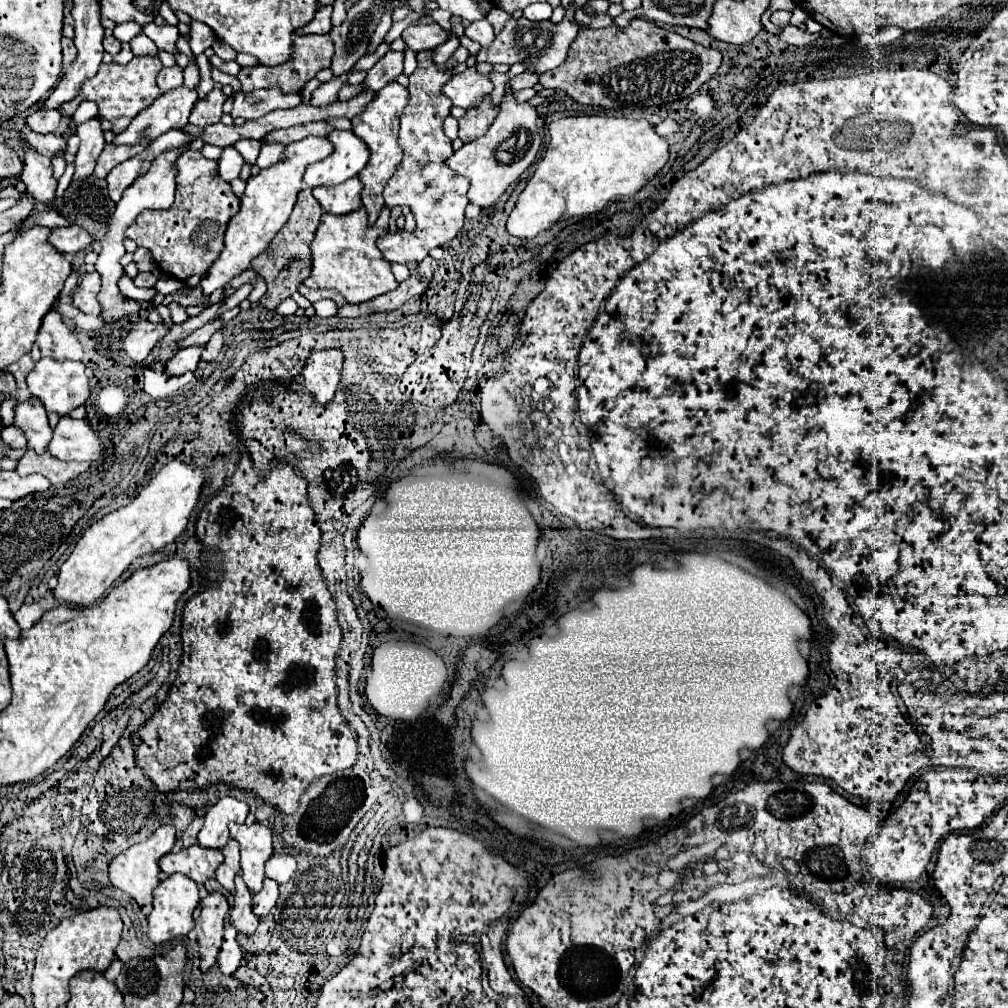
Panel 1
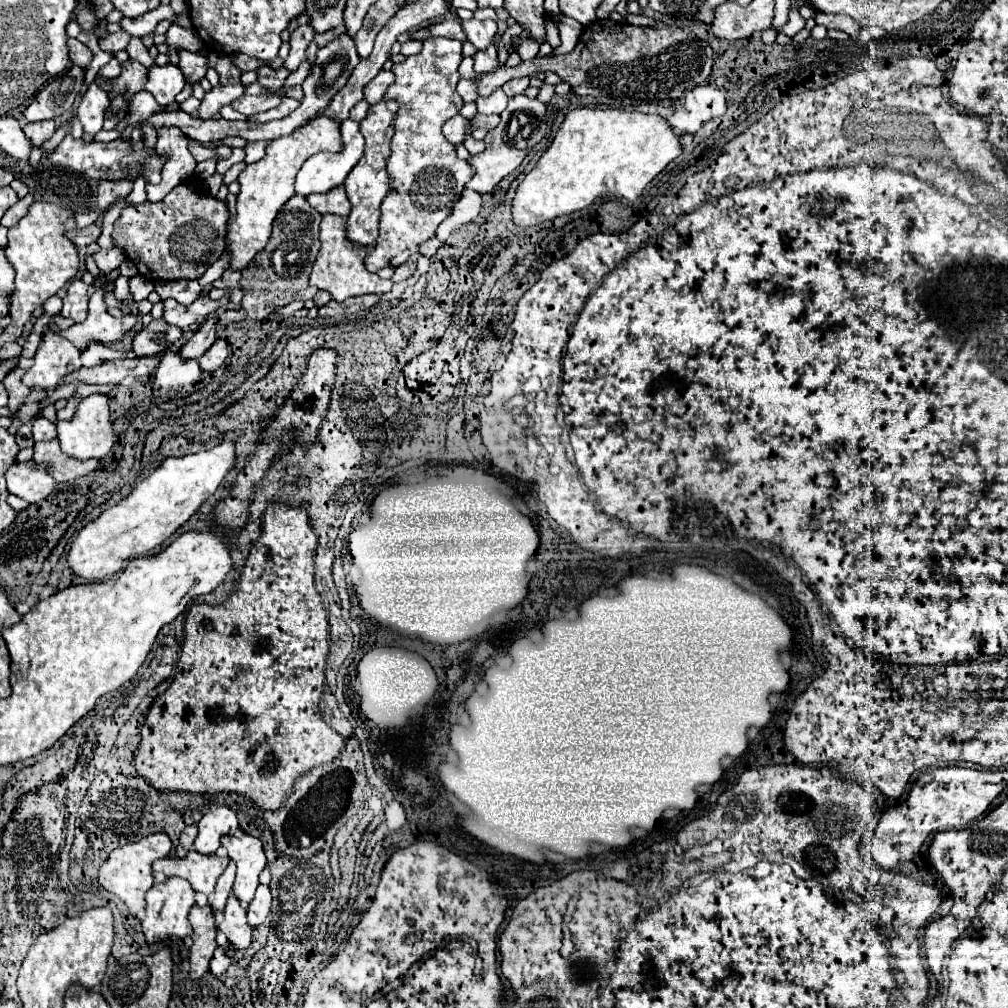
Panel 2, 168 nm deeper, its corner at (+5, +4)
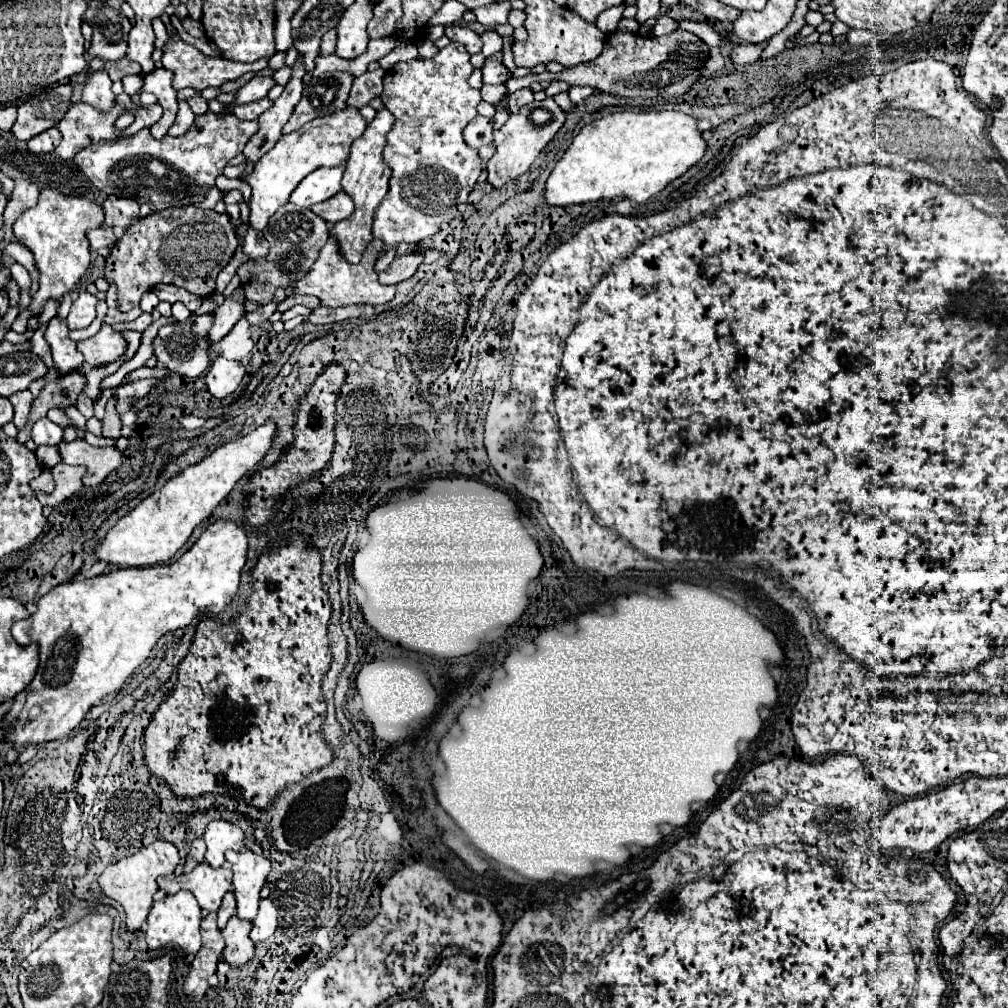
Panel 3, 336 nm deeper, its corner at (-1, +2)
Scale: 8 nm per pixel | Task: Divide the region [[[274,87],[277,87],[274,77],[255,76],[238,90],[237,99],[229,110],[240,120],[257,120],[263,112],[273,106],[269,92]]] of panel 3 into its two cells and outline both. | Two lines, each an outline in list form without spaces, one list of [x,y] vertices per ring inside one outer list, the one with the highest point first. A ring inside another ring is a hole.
[[[255,76],[255,78],[246,82],[238,90],[234,105],[246,104],[267,98],[269,97],[270,90],[274,89],[274,87],[277,87],[277,81],[274,80],[274,77],[263,78],[262,76]]]
[[[270,97],[263,98],[262,100],[257,100],[255,102],[250,102],[246,104],[237,104],[230,106],[231,110],[236,117],[240,120],[257,120],[259,116],[266,110],[269,110],[273,106],[273,101]]]

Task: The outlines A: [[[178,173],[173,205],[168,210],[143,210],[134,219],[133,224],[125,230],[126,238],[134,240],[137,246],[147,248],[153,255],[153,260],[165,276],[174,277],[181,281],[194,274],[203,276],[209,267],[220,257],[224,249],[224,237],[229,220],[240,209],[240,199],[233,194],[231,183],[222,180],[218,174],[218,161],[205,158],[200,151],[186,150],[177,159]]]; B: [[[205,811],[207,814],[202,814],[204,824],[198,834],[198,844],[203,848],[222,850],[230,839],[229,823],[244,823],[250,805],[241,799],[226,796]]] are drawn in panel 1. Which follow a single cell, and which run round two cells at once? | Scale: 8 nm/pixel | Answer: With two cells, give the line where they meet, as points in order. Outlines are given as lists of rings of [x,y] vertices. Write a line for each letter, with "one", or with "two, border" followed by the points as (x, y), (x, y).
A: one
B: one

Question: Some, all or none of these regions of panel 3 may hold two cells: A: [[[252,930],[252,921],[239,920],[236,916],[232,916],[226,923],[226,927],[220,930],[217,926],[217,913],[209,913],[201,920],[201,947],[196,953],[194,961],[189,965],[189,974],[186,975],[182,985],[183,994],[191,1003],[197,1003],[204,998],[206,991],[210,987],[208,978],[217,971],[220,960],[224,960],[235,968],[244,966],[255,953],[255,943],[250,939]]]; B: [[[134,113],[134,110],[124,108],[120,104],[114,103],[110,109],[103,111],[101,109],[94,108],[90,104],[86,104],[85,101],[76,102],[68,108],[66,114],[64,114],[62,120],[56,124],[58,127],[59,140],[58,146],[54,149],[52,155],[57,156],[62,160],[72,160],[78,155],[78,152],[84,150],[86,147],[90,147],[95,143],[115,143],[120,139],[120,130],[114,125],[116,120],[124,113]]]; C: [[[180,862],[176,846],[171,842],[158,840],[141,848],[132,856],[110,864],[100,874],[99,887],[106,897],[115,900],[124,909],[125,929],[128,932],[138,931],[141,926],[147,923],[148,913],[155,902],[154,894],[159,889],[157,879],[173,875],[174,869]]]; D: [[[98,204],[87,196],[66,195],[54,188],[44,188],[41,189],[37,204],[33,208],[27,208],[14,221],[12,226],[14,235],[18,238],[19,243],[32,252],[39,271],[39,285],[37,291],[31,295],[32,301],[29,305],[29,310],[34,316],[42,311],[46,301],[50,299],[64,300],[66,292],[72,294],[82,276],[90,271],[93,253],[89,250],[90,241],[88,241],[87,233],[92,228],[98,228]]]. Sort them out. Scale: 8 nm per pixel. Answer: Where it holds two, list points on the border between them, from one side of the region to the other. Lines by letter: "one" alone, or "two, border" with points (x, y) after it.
A: two, border (221, 930), (220, 933), (224, 940), (221, 959)
B: one
C: one
D: one

